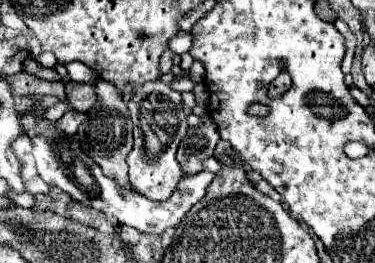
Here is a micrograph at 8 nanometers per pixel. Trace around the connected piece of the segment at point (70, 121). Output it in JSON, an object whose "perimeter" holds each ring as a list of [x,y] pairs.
{"perimeter":[[[71,109],[58,120],[58,127],[60,127],[64,133],[74,135],[77,133],[78,126],[84,122],[84,120],[86,120],[86,114]]]}

